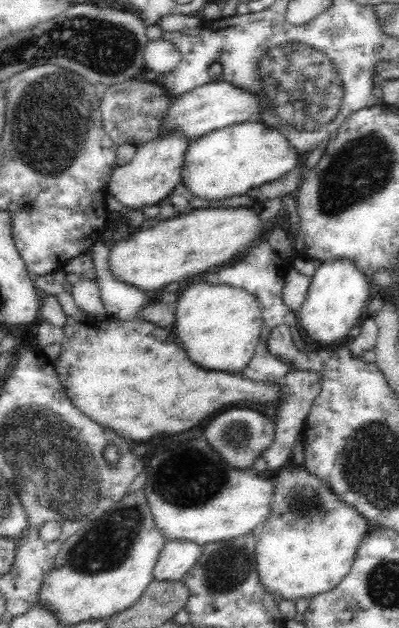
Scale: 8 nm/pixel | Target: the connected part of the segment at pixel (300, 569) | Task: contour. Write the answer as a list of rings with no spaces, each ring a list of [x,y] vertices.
[[[289,462],[272,479],[272,485],[272,514],[260,526],[255,547],[256,569],[261,586],[272,594],[279,593],[283,599],[294,600],[311,599],[334,589],[350,571],[357,547],[372,529],[372,524],[337,497],[330,485],[308,473],[303,465]]]

